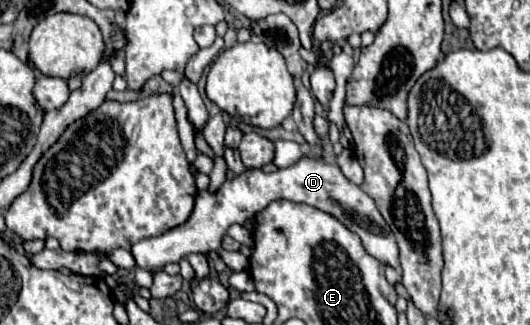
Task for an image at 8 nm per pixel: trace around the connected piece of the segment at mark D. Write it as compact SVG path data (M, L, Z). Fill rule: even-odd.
M303 156L297 164L271 172L271 174L249 168L233 176L233 180L225 180L225 184L217 192L209 192L209 190L199 192L195 198L193 214L189 216L185 224L171 228L169 232L161 236L137 242L131 248L131 254L141 268L147 268L153 272L155 268L163 268L169 262L179 262L191 252L201 252L201 254L217 252L221 248L221 238L225 236L231 224L245 224L257 212L261 212L269 202L281 200L281 198L291 200L291 202L303 202L303 204L309 204L323 212L333 214L349 230L361 236L363 248L373 258L383 260L383 264L389 264L393 268L399 268L399 252L397 252L395 236L391 228L385 224L385 220L381 218L373 198L367 196L357 184L349 182L339 170L339 166L327 164L325 160L311 158L311 156Z

